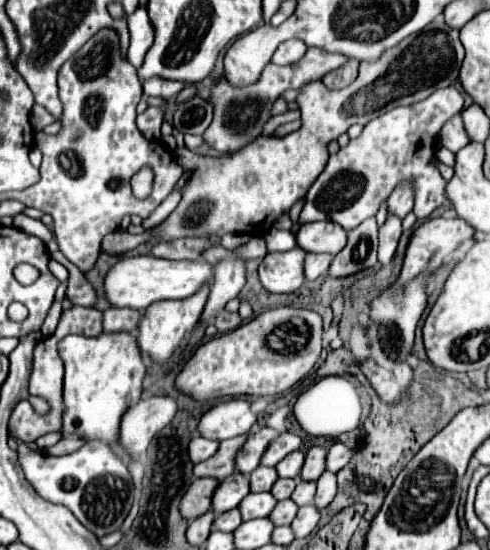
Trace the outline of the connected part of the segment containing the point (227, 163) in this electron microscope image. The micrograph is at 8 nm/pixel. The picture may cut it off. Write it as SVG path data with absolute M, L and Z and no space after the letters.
M436 17L430 25L426 25L424 31L414 33L406 39L402 39L398 45L386 49L380 59L376 61L362 61L358 79L340 89L340 91L330 91L322 85L322 81L310 81L304 87L300 87L300 95L296 97L299 110L301 112L302 129L286 135L286 137L258 137L244 149L224 155L224 157L202 157L186 149L184 145L174 151L176 159L184 169L192 169L192 179L188 181L180 205L170 213L170 217L154 227L152 231L146 231L144 235L130 235L126 231L114 231L104 237L102 241L102 251L108 255L124 255L126 251L134 249L138 241L146 241L148 235L162 235L164 239L174 239L174 237L202 237L206 229L218 229L218 233L246 233L246 235L256 235L262 237L268 233L270 225L286 215L294 203L304 199L306 191L310 185L316 181L316 177L324 171L326 161L328 161L328 149L326 143L340 137L342 133L348 131L350 125L362 123L366 125L372 117L378 117L380 113L386 113L398 105L412 105L418 103L426 97L430 97L434 91L452 85L458 79L458 71L464 59L464 47L458 39L458 29L450 29L444 21L444 17Z

